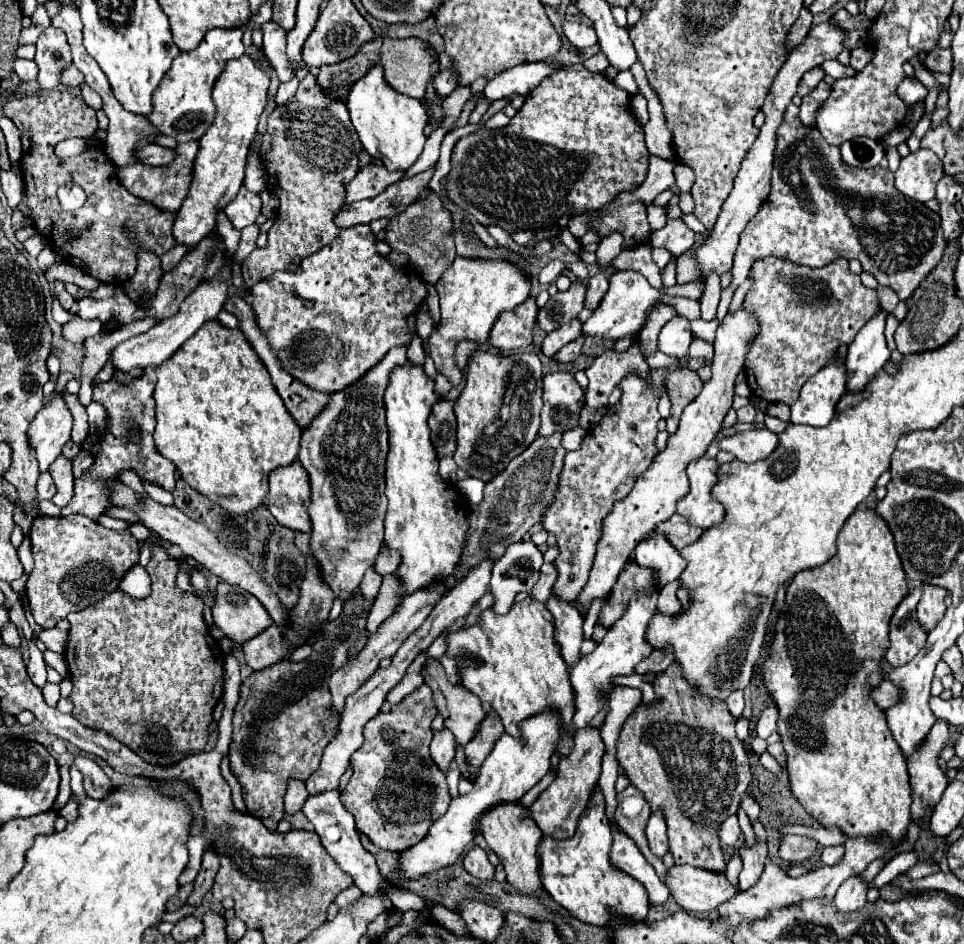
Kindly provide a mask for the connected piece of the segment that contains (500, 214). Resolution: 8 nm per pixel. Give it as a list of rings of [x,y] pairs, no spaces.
[[[573,64],[569,68],[559,68],[555,74],[547,76],[535,90],[529,92],[529,96],[525,98],[525,104],[521,106],[521,110],[511,118],[511,122],[505,126],[505,128],[499,128],[499,130],[479,130],[475,134],[469,134],[469,136],[463,136],[459,140],[459,146],[455,144],[453,148],[453,156],[451,156],[451,172],[449,172],[449,182],[447,182],[447,194],[449,198],[461,206],[465,212],[469,212],[479,224],[483,226],[489,226],[489,224],[495,224],[507,232],[517,232],[517,230],[533,230],[533,232],[539,232],[541,230],[547,230],[547,228],[553,228],[557,218],[563,216],[563,214],[581,214],[581,212],[597,212],[601,210],[607,202],[611,202],[619,192],[623,190],[633,190],[637,188],[645,176],[647,176],[647,158],[649,158],[649,152],[647,152],[647,146],[643,142],[643,130],[637,126],[637,120],[629,108],[629,94],[621,88],[617,88],[613,82],[609,82],[603,74],[593,74],[589,72],[583,64]]]

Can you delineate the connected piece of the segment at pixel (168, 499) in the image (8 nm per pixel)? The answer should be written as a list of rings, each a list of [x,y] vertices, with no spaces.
[[[143,480],[143,488],[145,488],[145,492],[147,492],[153,500],[157,500],[157,502],[161,502],[161,504],[173,504],[173,496],[171,496],[171,492],[167,492],[165,488],[161,488],[161,486],[153,484],[153,482],[147,482],[147,480]]]

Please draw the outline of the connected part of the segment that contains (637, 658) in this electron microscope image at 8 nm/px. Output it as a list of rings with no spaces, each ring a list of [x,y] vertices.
[[[657,592],[653,594],[635,594],[631,598],[631,604],[627,606],[627,612],[615,626],[607,630],[607,636],[603,642],[587,656],[583,656],[571,670],[569,670],[569,680],[575,690],[575,714],[573,714],[573,728],[585,728],[601,710],[607,708],[609,696],[615,688],[615,678],[617,676],[631,676],[635,674],[635,666],[651,654],[651,644],[645,638],[649,620],[655,614],[655,604],[657,604]]]

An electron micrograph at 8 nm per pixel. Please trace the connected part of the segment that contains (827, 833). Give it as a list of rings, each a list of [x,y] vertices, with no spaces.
[[[817,826],[811,830],[811,836],[821,844],[821,846],[835,846],[835,844],[845,844],[845,836],[839,830],[827,830],[823,826]]]

